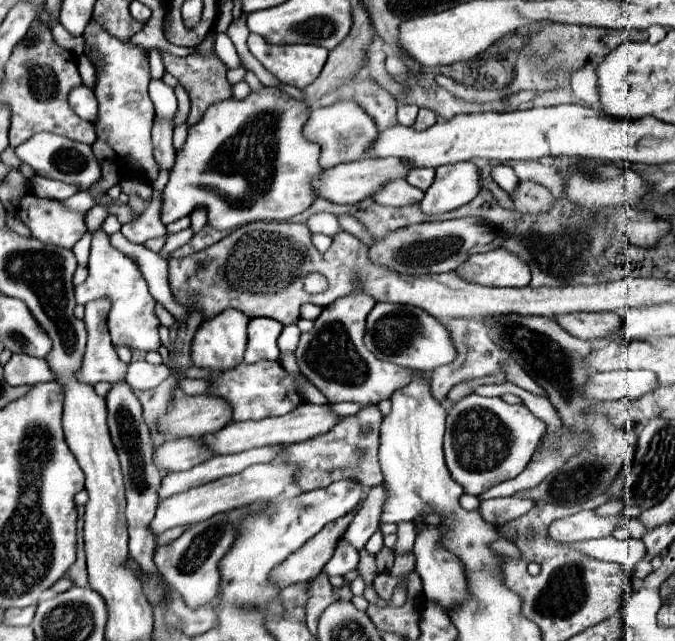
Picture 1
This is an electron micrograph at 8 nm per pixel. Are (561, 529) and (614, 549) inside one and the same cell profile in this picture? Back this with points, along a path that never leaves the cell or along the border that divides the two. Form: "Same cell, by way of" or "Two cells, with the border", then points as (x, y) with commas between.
Two cells, with the border (569, 544), (574, 542), (602, 539), (605, 537), (614, 536)

